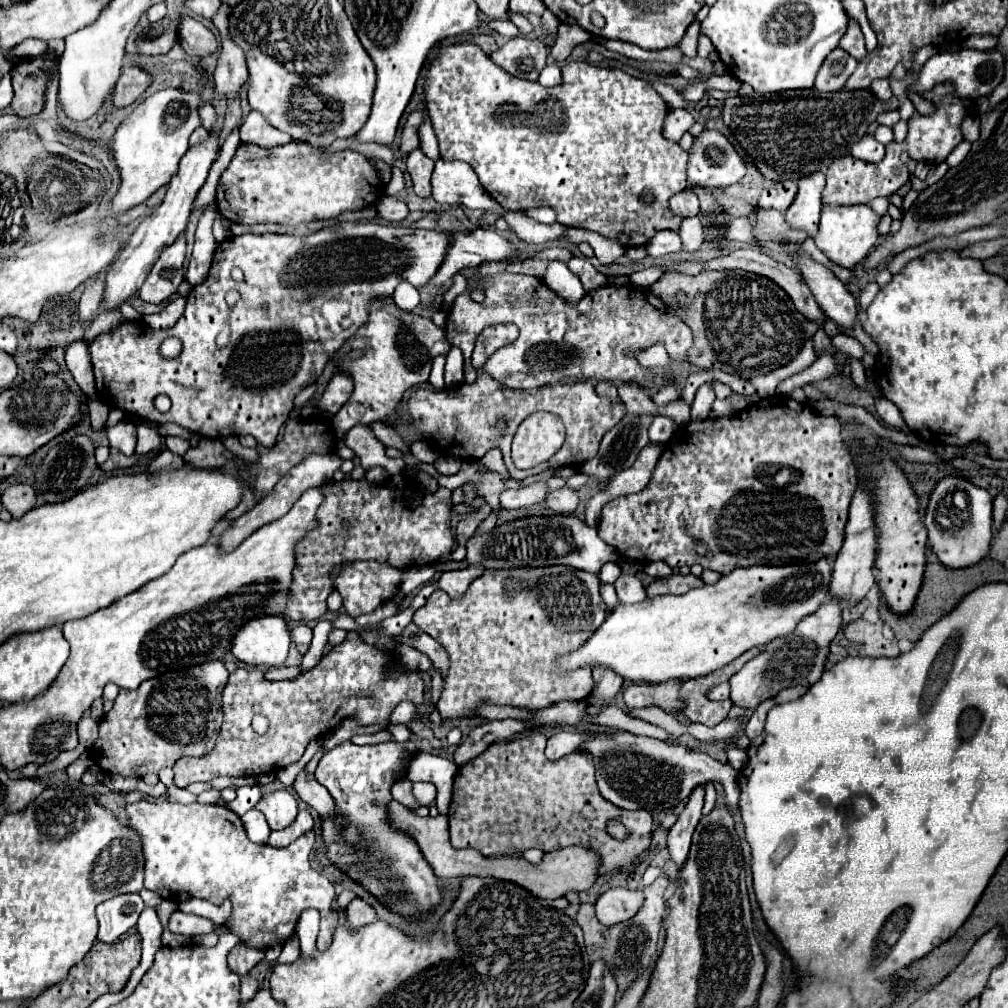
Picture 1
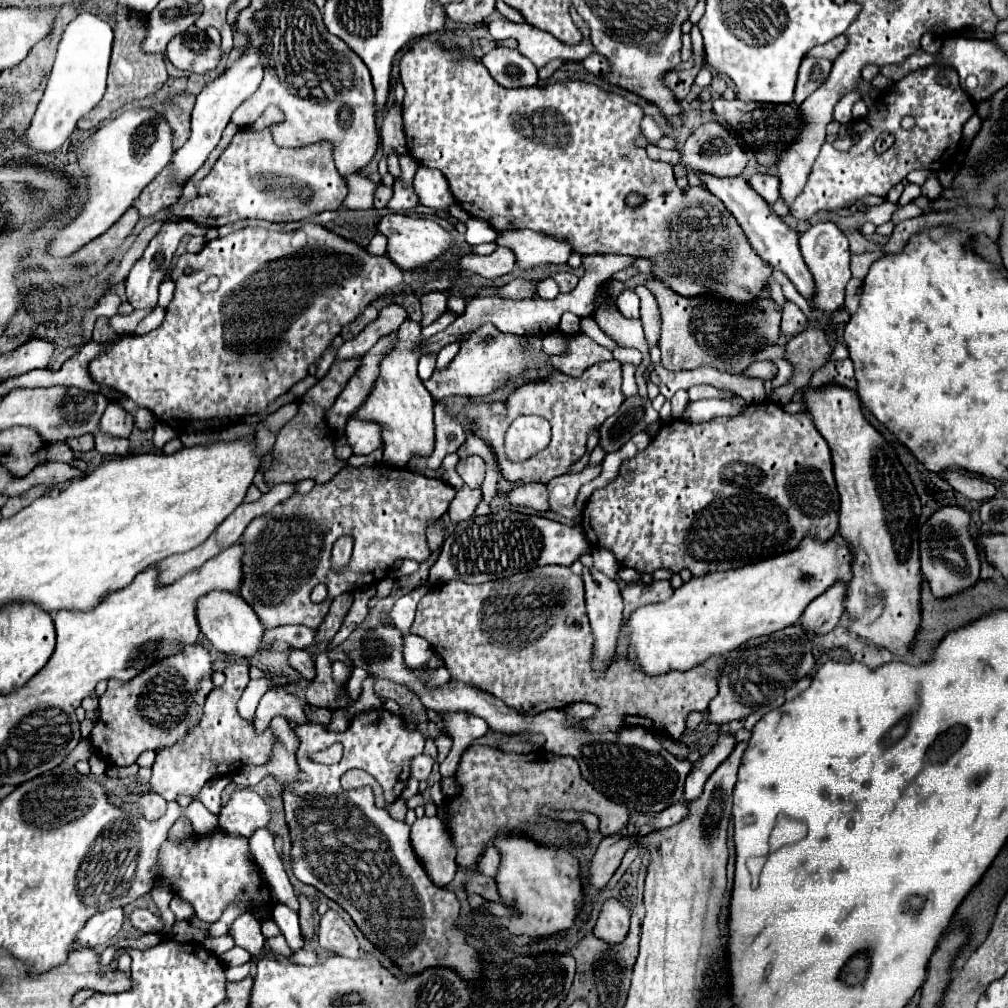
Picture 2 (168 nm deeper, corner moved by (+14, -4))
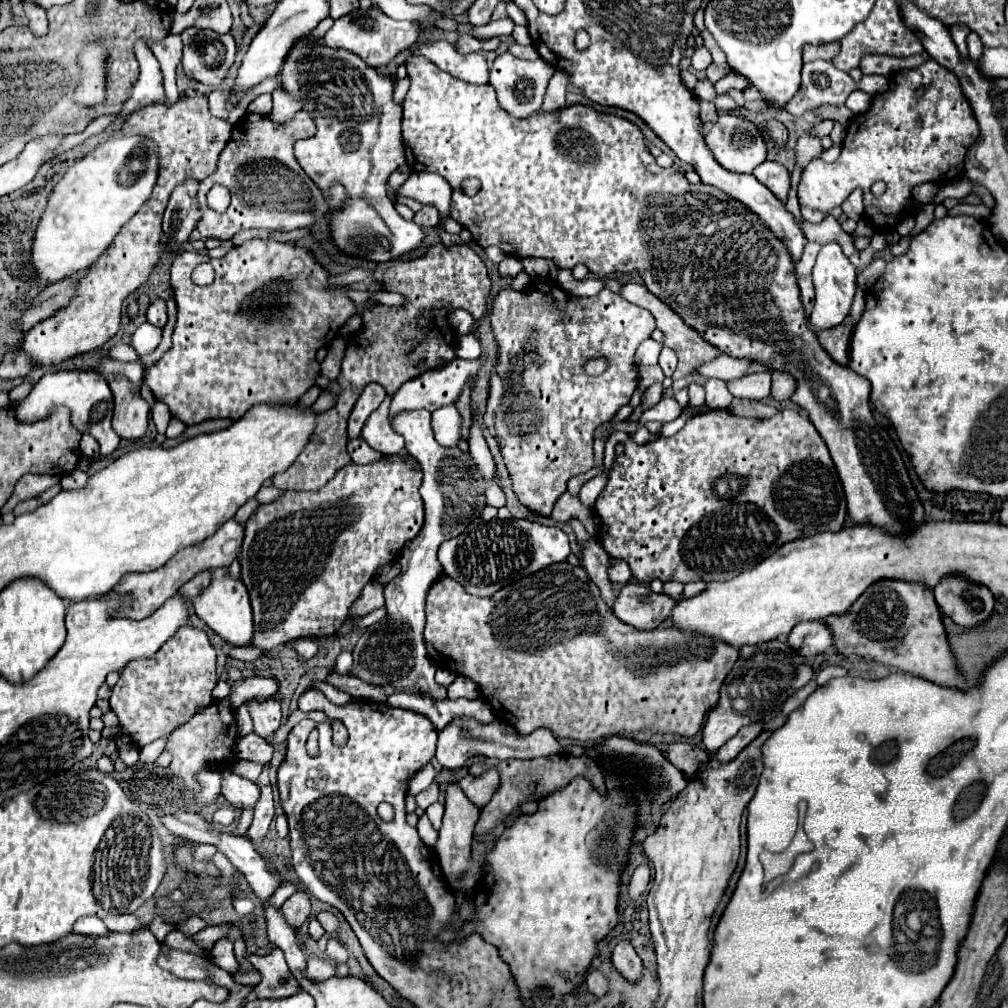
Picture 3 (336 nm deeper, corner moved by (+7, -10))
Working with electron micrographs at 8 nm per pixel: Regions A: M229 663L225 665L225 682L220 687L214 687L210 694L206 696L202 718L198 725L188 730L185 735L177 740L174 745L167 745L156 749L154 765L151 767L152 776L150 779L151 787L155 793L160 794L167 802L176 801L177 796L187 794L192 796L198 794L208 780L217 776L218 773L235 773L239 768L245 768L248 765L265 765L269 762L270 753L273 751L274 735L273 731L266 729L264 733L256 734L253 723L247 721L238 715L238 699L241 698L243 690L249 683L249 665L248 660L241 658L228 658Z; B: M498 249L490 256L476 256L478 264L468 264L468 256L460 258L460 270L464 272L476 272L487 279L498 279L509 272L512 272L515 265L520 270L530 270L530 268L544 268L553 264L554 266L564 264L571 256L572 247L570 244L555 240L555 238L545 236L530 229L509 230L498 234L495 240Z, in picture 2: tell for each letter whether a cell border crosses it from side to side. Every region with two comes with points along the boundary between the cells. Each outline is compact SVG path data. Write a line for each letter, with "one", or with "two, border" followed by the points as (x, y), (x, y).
A: one
B: two, border (498, 248), (501, 246), (508, 248), (513, 253), (515, 264)

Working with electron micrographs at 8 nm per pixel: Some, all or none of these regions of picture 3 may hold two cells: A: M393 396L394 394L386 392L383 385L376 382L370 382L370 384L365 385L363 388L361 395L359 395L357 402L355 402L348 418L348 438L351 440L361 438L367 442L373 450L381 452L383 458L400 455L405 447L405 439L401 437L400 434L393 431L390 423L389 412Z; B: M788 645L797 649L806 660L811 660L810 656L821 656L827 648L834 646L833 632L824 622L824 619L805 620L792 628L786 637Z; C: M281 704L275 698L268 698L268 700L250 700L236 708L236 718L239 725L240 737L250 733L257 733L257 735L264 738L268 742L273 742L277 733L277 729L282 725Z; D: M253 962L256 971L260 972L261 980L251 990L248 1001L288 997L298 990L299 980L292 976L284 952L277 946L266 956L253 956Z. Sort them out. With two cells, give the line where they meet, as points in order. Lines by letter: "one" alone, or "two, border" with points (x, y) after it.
A: two, border (388, 393), (364, 422), (360, 431), (360, 437)
B: one
C: two, border (250, 701), (249, 711), (254, 731)
D: one

